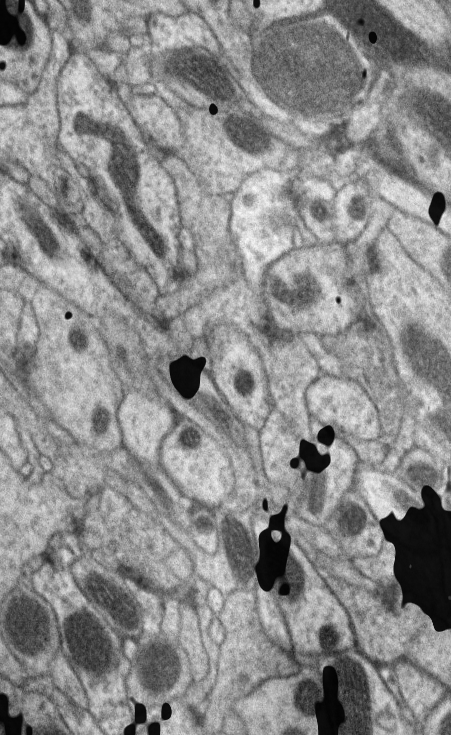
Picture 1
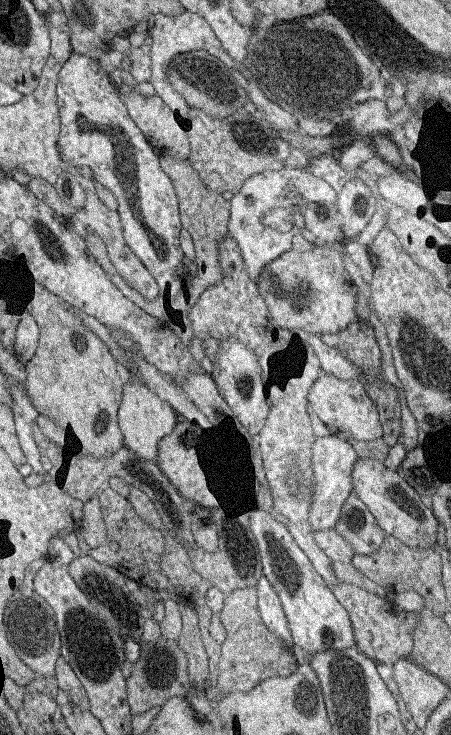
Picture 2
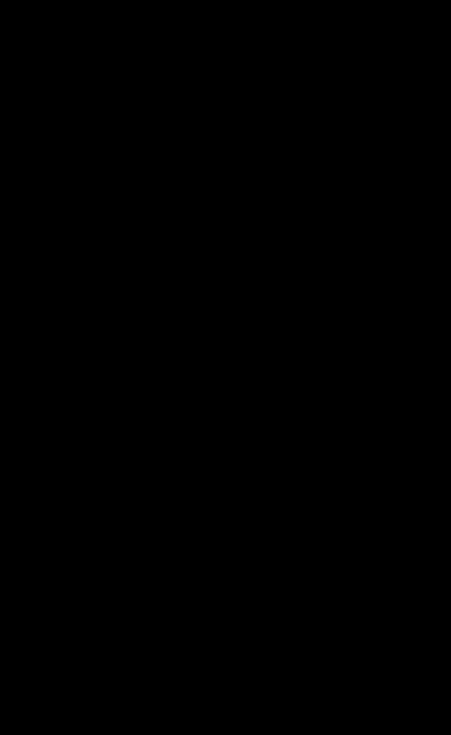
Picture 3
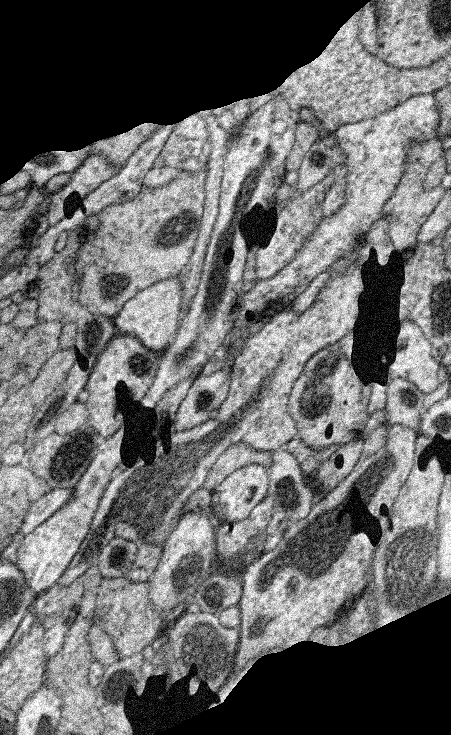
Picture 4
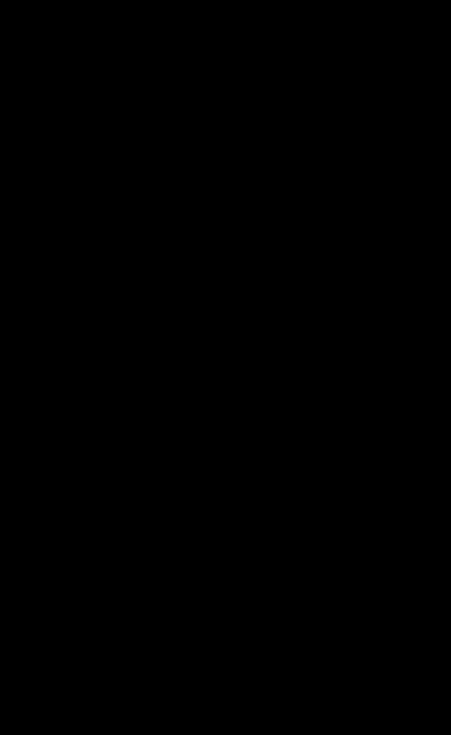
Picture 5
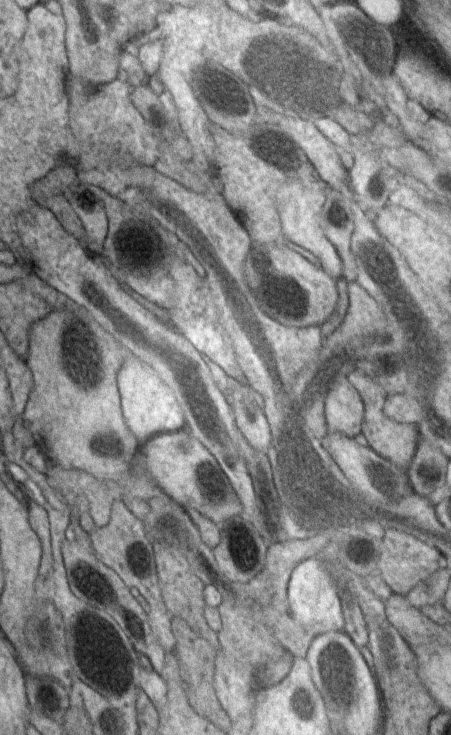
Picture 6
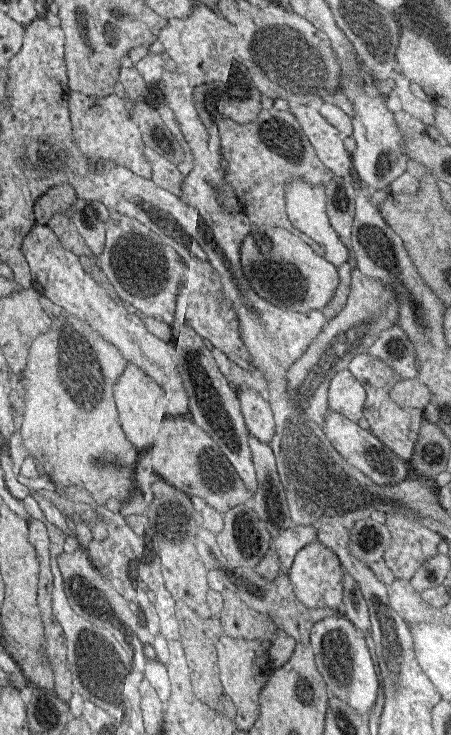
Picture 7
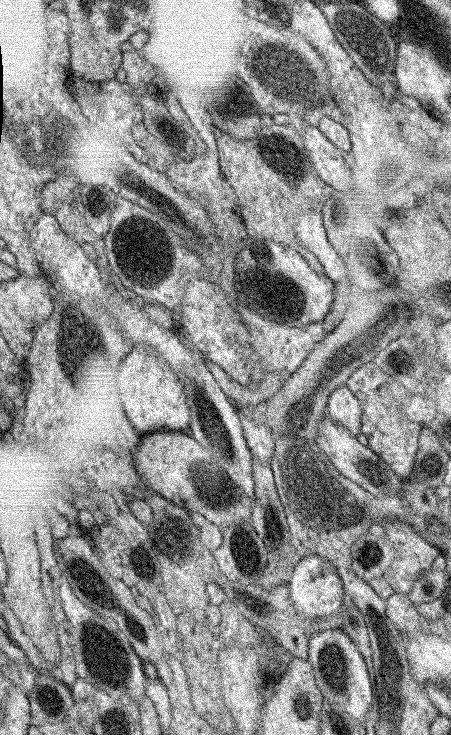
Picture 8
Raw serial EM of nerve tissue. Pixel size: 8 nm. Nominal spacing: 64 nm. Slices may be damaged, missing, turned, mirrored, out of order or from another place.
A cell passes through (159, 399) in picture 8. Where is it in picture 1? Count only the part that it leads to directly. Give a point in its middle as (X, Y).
(145, 422)

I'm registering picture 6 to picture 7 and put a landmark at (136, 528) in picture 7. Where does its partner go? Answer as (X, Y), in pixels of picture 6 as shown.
(138, 514)

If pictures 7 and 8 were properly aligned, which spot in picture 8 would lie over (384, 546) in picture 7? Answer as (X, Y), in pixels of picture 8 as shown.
(382, 560)

